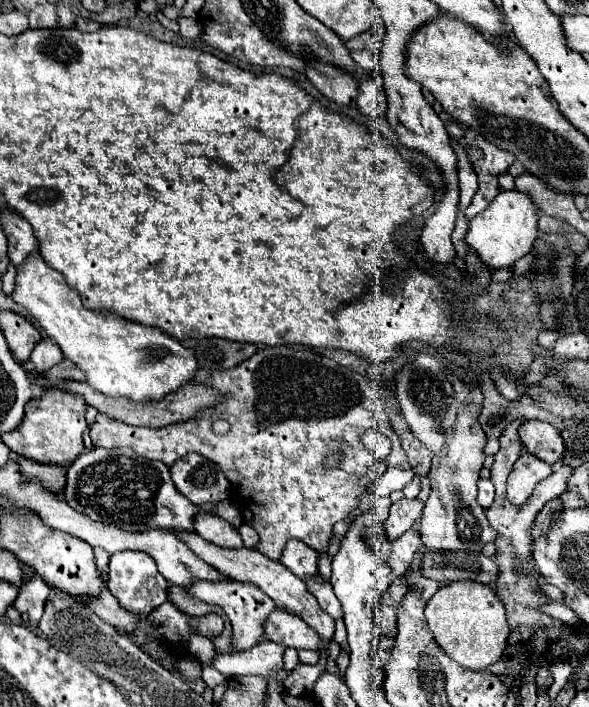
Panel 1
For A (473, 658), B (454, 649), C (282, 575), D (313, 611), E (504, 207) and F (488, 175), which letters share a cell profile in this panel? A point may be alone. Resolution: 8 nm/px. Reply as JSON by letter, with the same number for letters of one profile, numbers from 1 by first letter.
{"A":1,"B":1,"C":2,"D":2,"E":3,"F":4}

